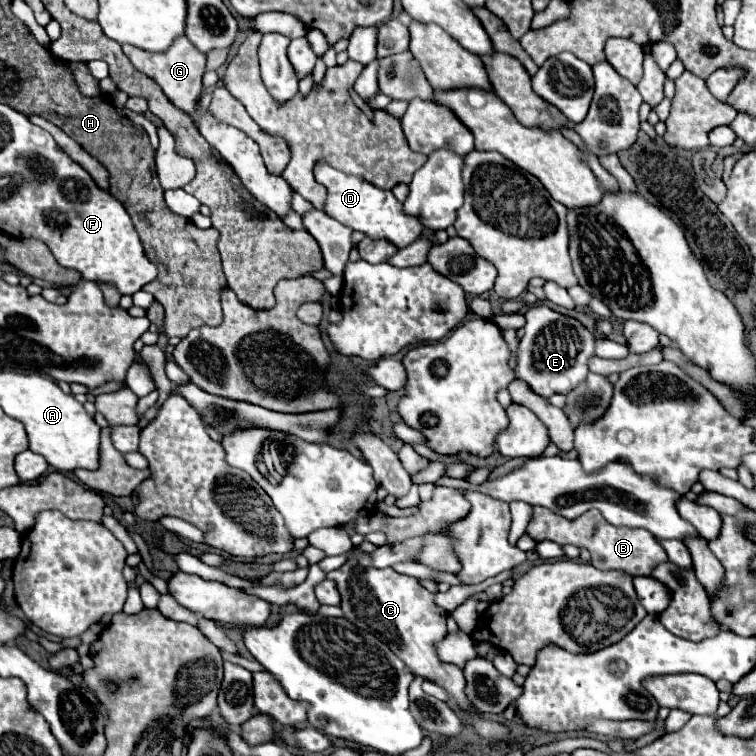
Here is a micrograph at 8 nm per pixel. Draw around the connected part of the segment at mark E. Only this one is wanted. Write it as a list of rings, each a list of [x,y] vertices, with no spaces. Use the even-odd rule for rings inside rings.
[[[536,304],[536,306],[528,308],[528,312],[526,312],[524,330],[526,330],[526,334],[520,340],[518,356],[516,356],[516,378],[524,380],[532,388],[532,392],[536,392],[538,396],[550,398],[552,394],[568,394],[572,388],[576,388],[580,382],[586,380],[588,358],[594,356],[594,336],[578,320],[562,316],[544,304]]]

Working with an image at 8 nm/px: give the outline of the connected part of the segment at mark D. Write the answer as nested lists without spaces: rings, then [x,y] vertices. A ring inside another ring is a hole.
[[[318,162],[314,174],[316,174],[316,180],[322,186],[326,186],[326,190],[328,190],[328,196],[324,202],[324,212],[328,216],[336,218],[340,224],[344,224],[352,230],[358,230],[372,240],[388,240],[398,250],[406,248],[408,244],[412,244],[414,240],[420,238],[420,234],[424,230],[420,220],[406,216],[402,212],[402,204],[396,200],[396,196],[390,190],[376,188],[374,184],[370,184],[358,176],[350,176],[336,168],[330,168],[326,162]]]

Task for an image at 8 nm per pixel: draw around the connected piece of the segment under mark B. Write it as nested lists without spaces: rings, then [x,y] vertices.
[[[532,506],[532,520],[526,528],[526,534],[534,540],[534,542],[542,542],[542,540],[552,540],[560,546],[572,544],[578,548],[586,548],[592,554],[592,564],[600,570],[620,570],[628,576],[650,576],[650,570],[662,562],[668,560],[664,548],[660,548],[660,544],[656,542],[656,538],[644,530],[644,528],[616,528],[612,524],[608,524],[600,512],[590,510],[586,514],[582,514],[578,520],[566,520],[554,512],[550,512],[548,508],[540,508],[540,506]]]

